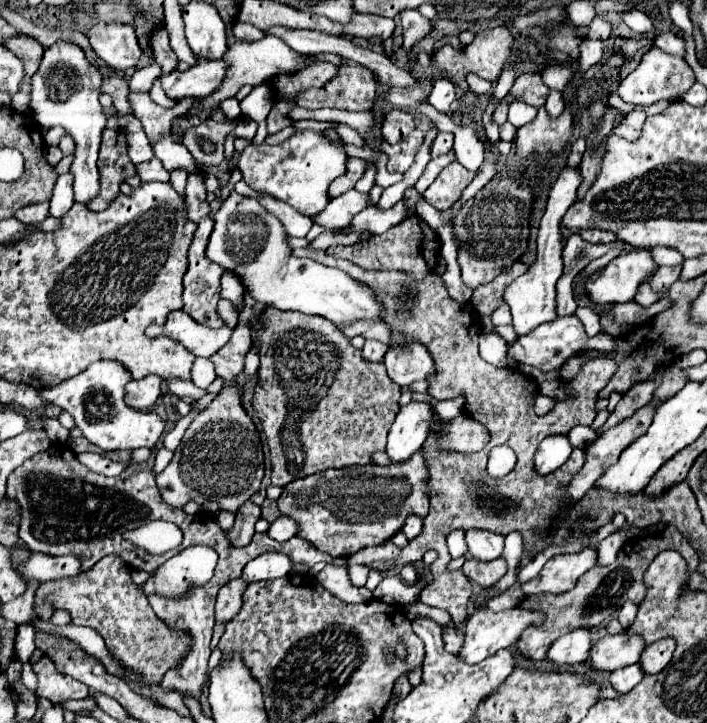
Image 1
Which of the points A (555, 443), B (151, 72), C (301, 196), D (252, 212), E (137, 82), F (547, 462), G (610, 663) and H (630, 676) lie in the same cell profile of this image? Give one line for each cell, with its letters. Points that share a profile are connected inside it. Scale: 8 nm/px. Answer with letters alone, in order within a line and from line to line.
A F
B E
C
D
G
H

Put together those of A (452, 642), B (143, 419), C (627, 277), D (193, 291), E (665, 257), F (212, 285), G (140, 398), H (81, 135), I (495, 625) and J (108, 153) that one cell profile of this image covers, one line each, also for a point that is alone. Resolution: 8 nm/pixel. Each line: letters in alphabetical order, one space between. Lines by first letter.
A
B
C
D F
E
G
H
I
J

